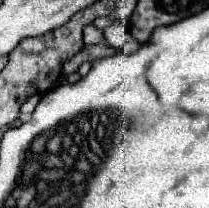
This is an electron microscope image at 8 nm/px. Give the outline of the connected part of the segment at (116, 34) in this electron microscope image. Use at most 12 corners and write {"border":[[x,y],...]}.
{"border":[[114,22],[102,30],[106,46],[122,50],[126,28]]}

